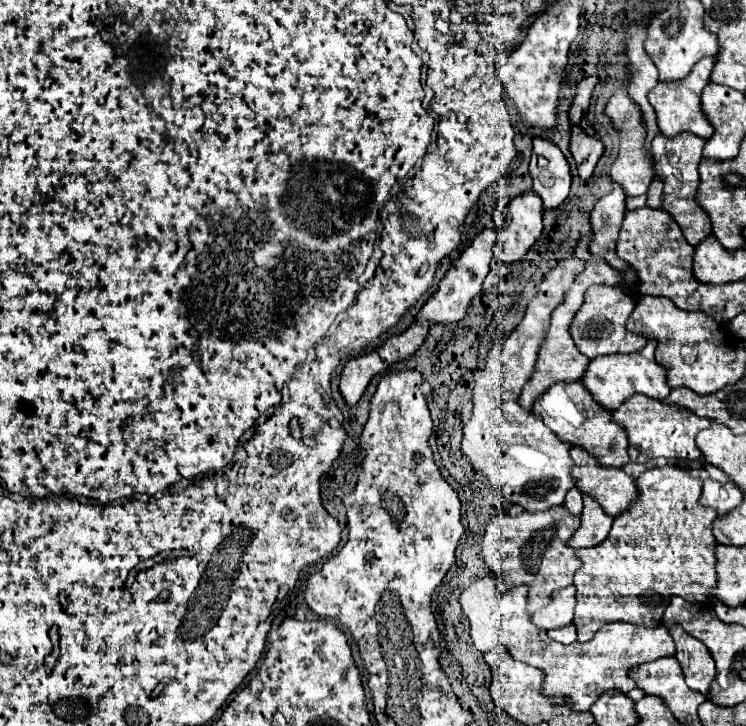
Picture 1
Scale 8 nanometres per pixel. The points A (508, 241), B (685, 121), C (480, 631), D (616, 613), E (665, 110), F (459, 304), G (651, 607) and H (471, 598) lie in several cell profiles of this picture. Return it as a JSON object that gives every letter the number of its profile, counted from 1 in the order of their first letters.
{"A":1,"B":2,"C":3,"D":4,"E":2,"F":5,"G":4,"H":3}

